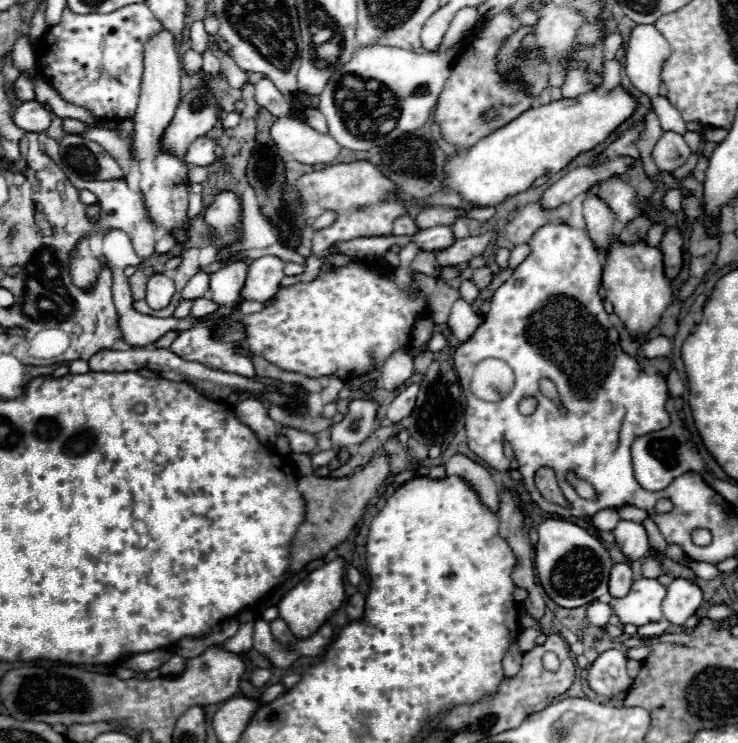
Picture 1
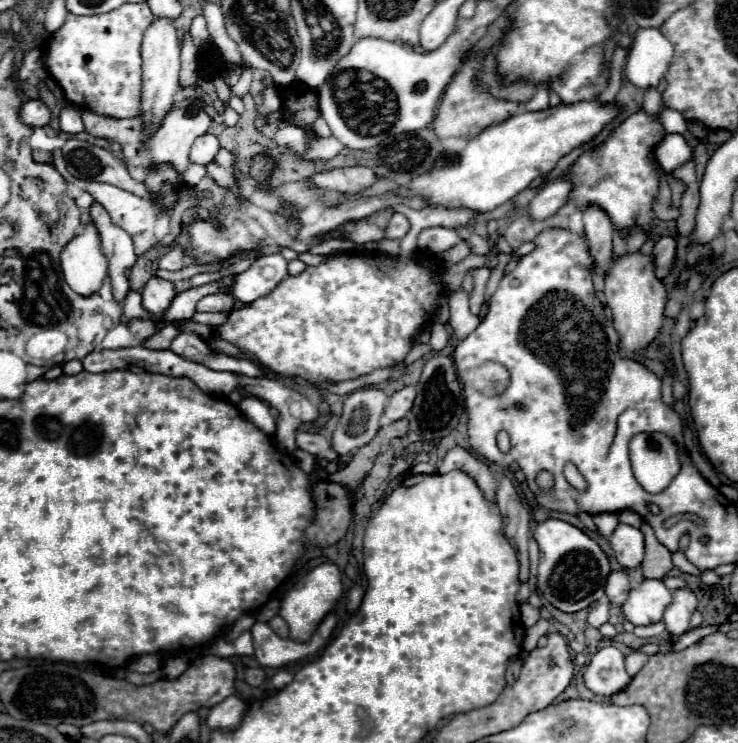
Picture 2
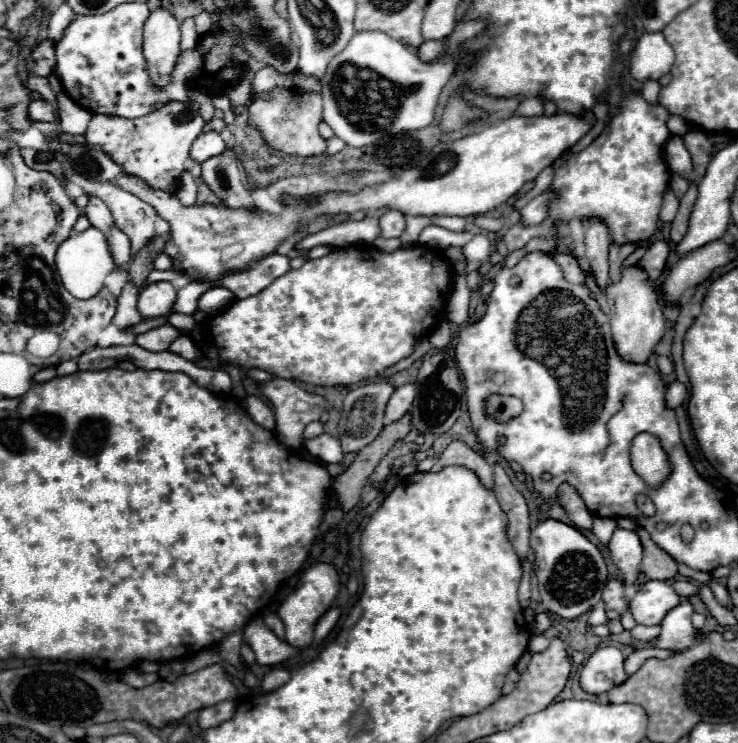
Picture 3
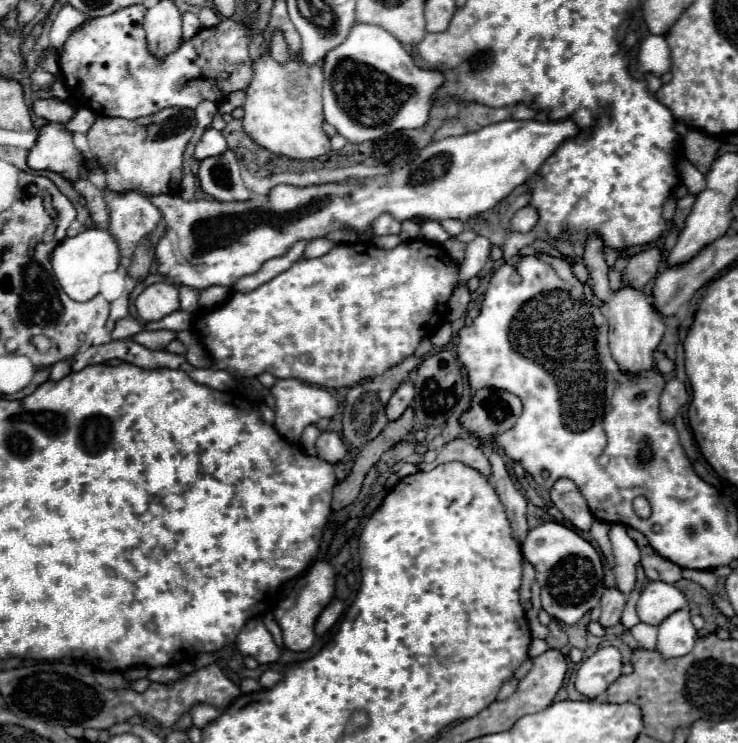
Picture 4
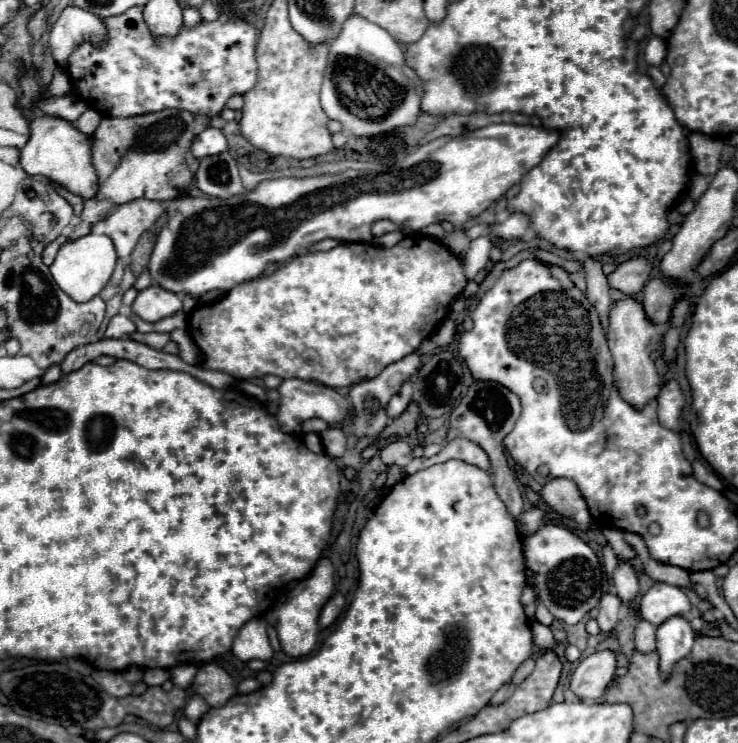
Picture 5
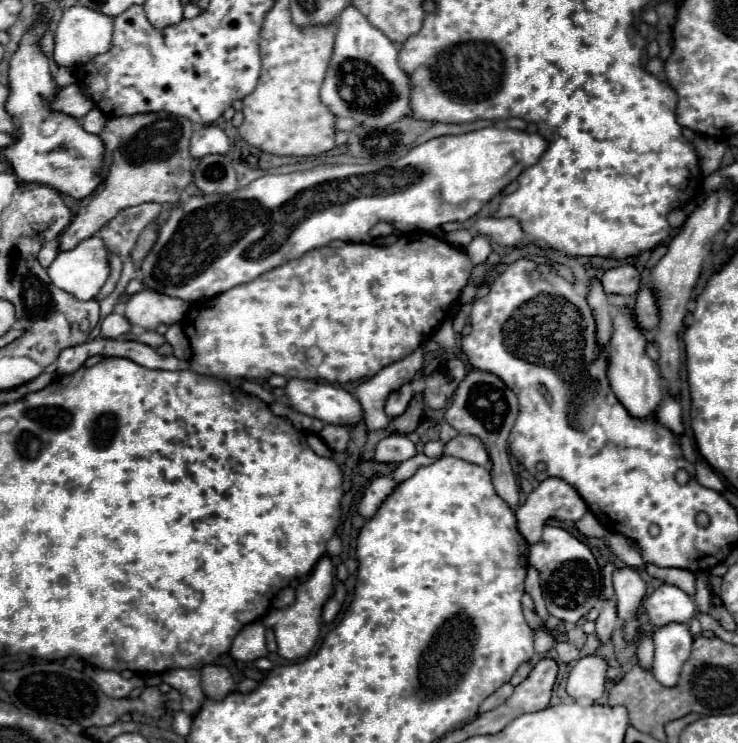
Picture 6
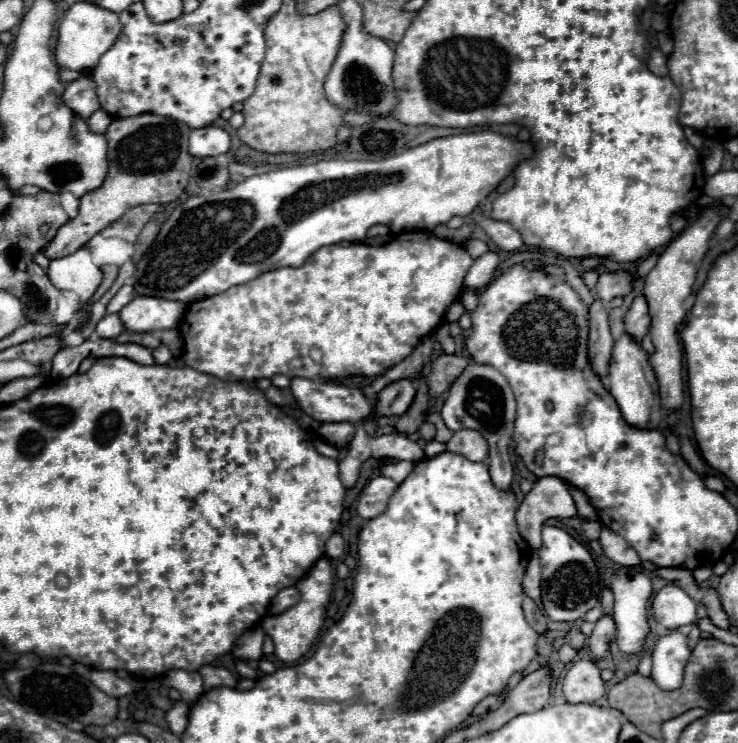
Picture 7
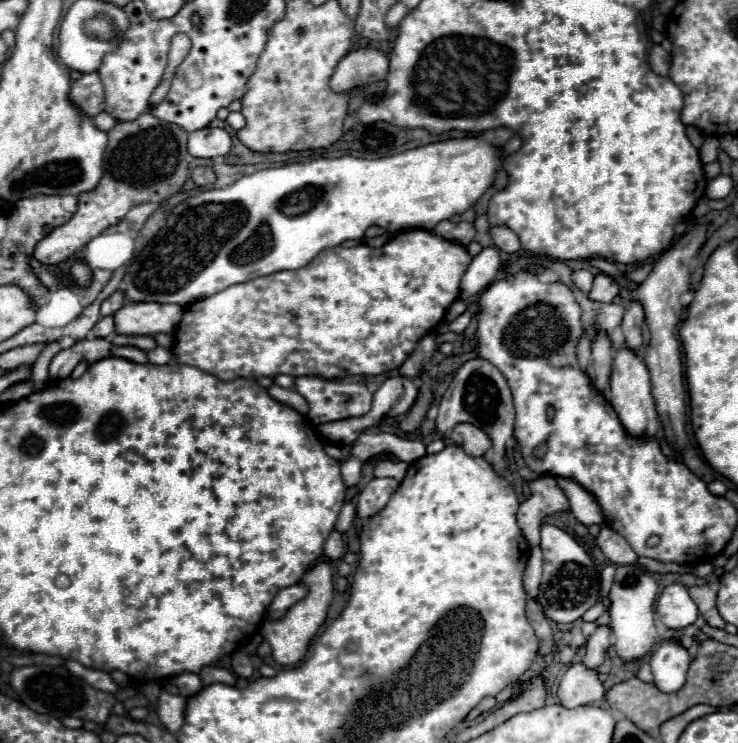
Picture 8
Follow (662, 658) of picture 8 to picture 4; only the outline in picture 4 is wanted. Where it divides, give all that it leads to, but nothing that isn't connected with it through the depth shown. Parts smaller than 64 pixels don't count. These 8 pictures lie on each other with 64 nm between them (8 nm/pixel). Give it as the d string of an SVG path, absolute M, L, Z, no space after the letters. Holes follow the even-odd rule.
M682 608L670 614L660 626L658 626L658 644L656 650L664 658L676 658L684 656L692 650L698 634L696 628L690 622L690 610Z

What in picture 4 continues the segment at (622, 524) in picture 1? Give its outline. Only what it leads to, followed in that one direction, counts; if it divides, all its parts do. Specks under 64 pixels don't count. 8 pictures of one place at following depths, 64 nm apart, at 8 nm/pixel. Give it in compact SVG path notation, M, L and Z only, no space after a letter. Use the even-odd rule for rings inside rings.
M614 524L610 530L612 552L614 552L614 570L616 570L616 586L622 592L630 592L636 584L636 564L640 562L640 548L628 536L626 528Z

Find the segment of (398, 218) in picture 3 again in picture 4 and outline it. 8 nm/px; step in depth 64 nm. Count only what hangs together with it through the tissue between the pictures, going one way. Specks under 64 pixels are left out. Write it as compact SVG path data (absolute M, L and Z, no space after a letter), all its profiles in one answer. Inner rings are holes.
M382 214L380 218L376 218L376 222L372 222L372 232L376 232L376 236L388 236L388 234L400 234L402 222L396 222L396 218L392 218L390 214Z

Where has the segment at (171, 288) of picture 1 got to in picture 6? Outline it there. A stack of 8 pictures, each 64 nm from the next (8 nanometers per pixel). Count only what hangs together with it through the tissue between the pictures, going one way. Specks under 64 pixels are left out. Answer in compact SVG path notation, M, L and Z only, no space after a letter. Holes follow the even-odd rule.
M142 290L128 300L126 318L134 326L156 330L158 324L182 322L188 308L190 306L180 302L180 298L168 298L166 294L156 294L156 290Z

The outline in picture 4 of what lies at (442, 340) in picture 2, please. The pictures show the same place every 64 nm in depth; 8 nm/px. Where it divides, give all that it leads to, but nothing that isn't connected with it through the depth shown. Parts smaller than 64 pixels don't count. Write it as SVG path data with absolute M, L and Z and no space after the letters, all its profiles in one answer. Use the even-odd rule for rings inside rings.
M444 322L444 324L436 330L436 334L434 334L430 340L432 340L432 344L438 346L438 348L446 346L446 344L452 340L452 328L450 328L450 322Z

